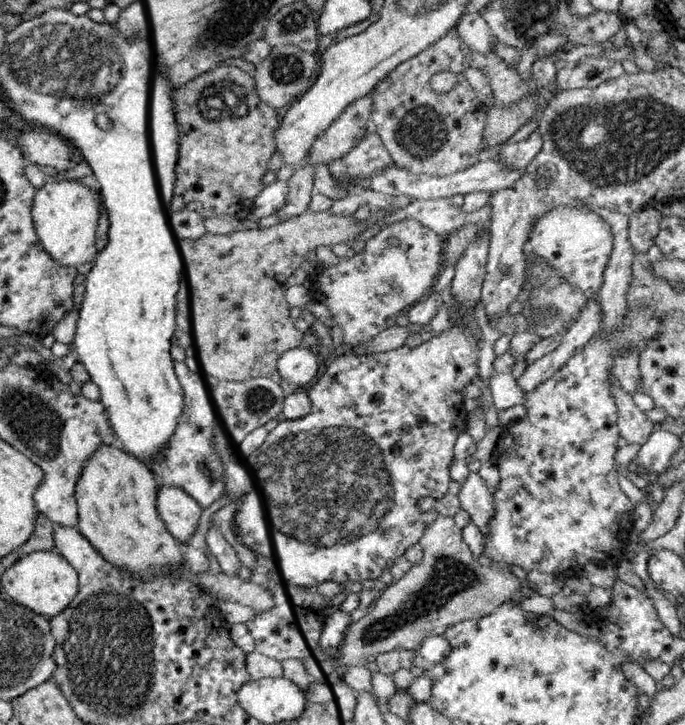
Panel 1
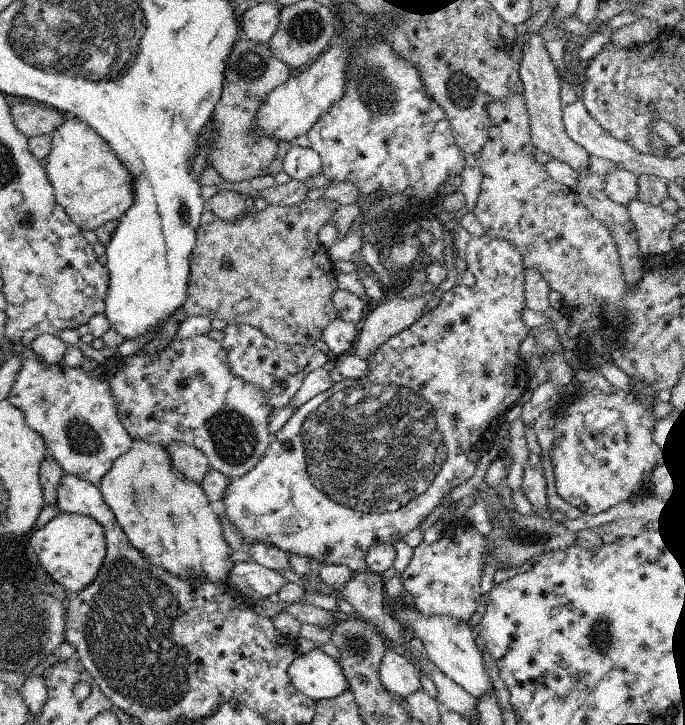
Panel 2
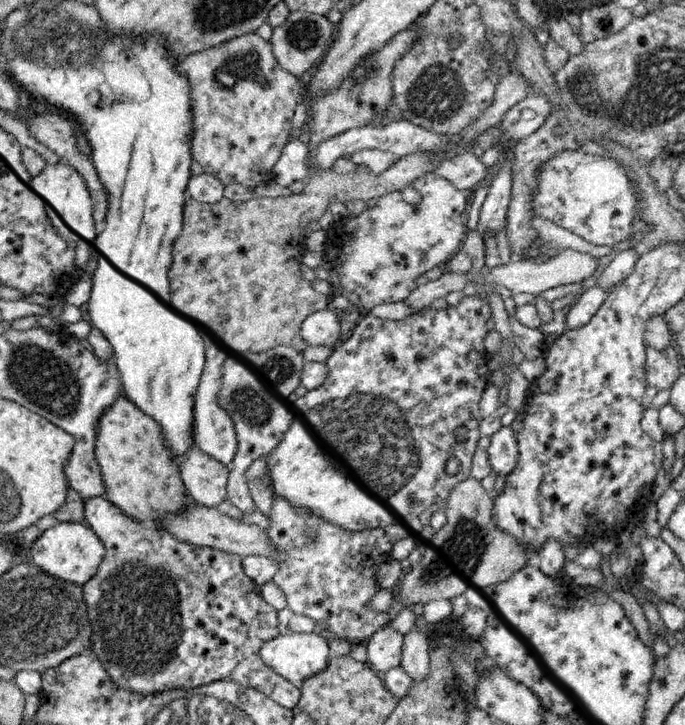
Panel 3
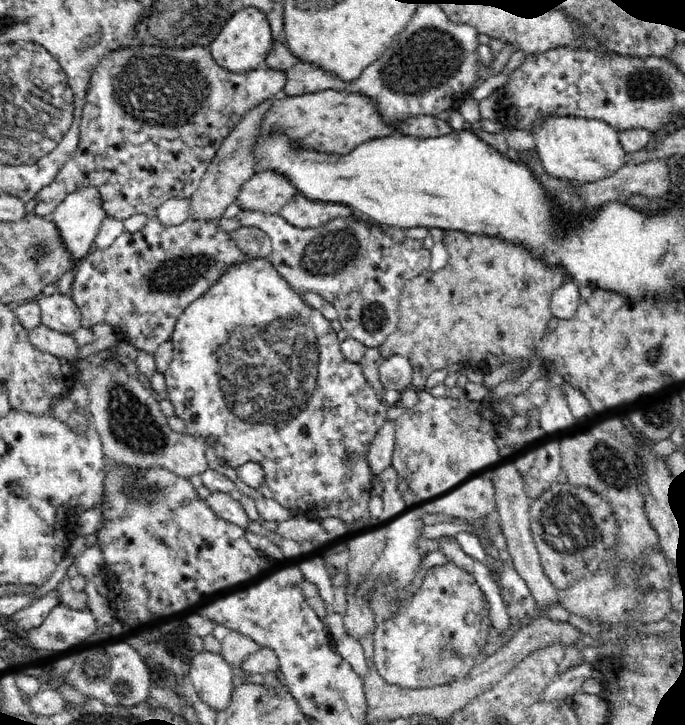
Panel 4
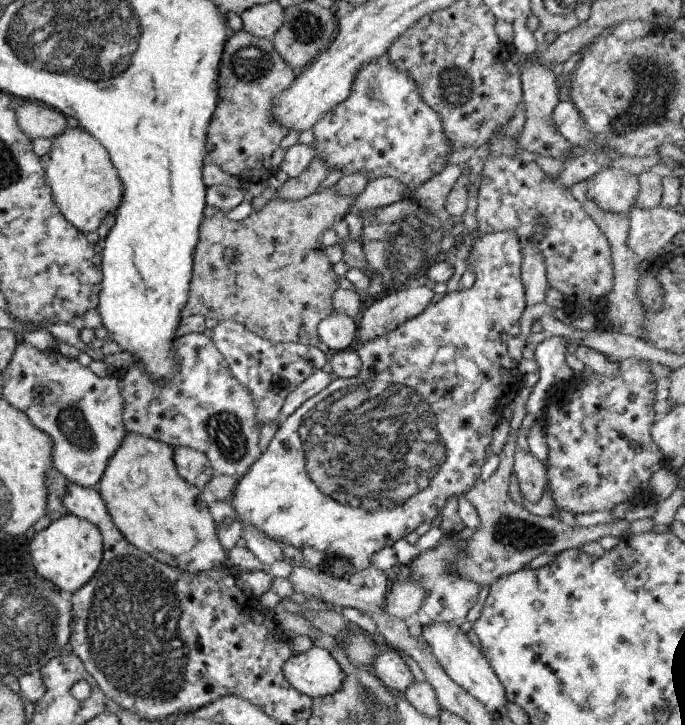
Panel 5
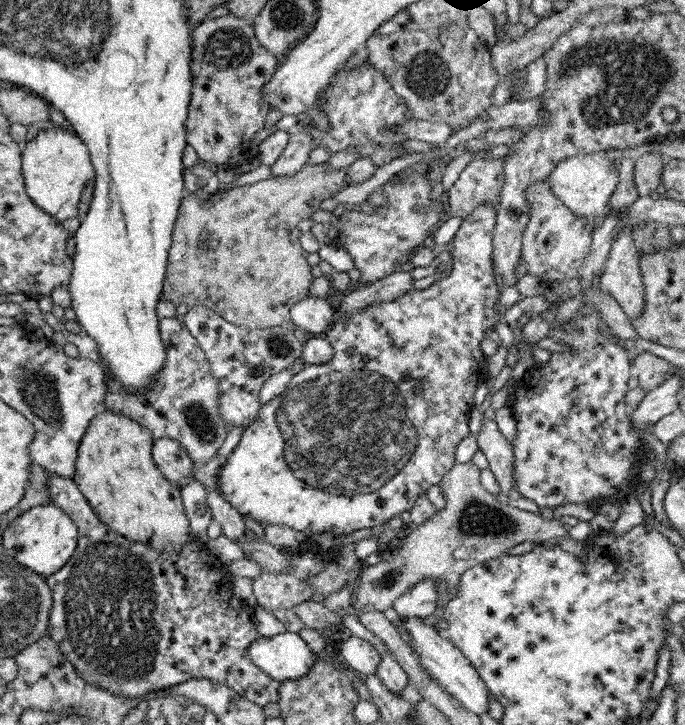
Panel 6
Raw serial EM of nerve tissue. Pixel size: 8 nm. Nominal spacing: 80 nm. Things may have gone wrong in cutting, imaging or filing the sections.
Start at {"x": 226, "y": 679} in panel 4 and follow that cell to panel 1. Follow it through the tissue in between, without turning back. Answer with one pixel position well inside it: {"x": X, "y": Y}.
{"x": 653, "y": 456}

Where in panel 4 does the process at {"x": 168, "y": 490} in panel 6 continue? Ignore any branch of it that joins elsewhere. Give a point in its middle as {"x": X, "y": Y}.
{"x": 334, "y": 121}

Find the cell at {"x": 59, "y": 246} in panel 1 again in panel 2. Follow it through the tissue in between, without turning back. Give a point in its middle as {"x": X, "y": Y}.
{"x": 88, "y": 183}

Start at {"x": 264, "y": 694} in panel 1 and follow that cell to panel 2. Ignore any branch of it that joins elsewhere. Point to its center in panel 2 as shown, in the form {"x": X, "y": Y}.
{"x": 313, "y": 674}

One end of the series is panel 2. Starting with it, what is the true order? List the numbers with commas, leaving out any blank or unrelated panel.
2, 5, 6, 1, 3, 4

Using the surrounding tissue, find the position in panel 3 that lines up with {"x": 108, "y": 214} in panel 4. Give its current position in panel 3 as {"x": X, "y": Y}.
{"x": 274, "y": 627}

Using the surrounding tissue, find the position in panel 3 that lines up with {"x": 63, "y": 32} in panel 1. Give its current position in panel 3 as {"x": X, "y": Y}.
{"x": 57, "y": 10}

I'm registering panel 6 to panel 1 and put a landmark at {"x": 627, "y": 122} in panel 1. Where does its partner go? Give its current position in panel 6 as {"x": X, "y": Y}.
{"x": 626, "y": 62}

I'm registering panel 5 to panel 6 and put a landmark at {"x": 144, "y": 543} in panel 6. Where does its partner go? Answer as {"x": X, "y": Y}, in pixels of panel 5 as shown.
{"x": 169, "y": 557}

